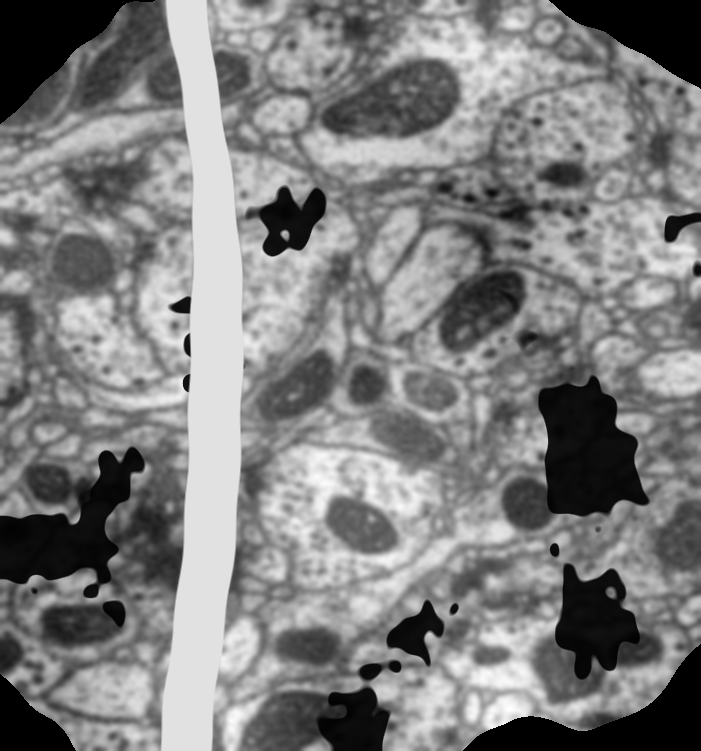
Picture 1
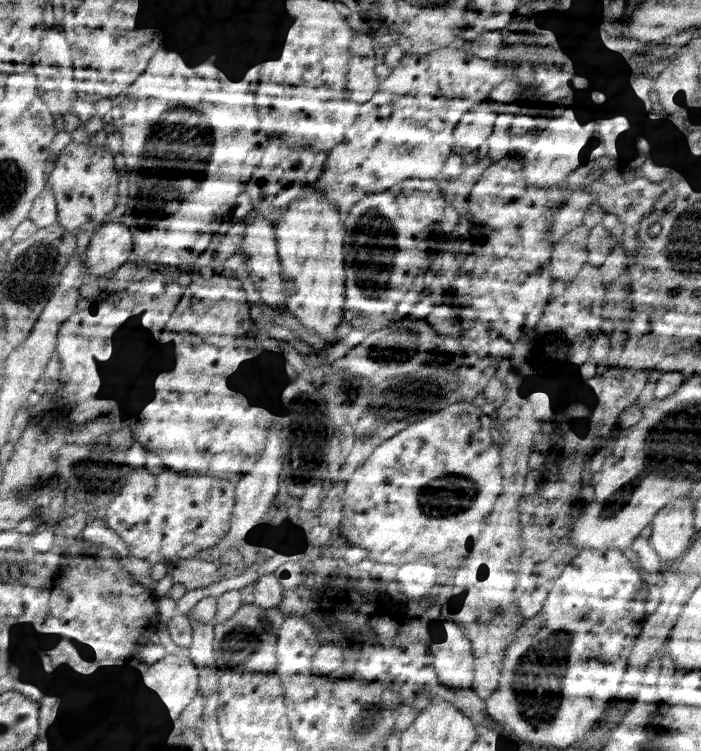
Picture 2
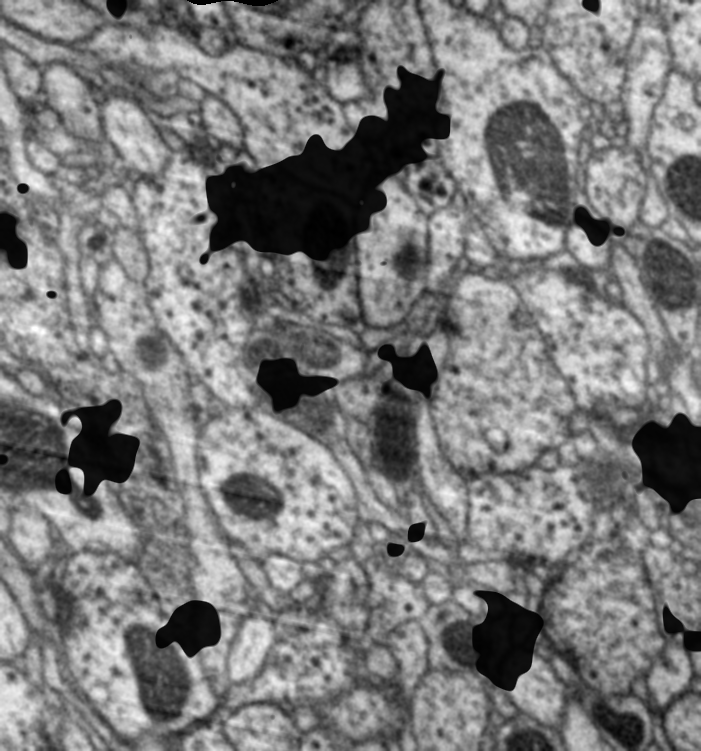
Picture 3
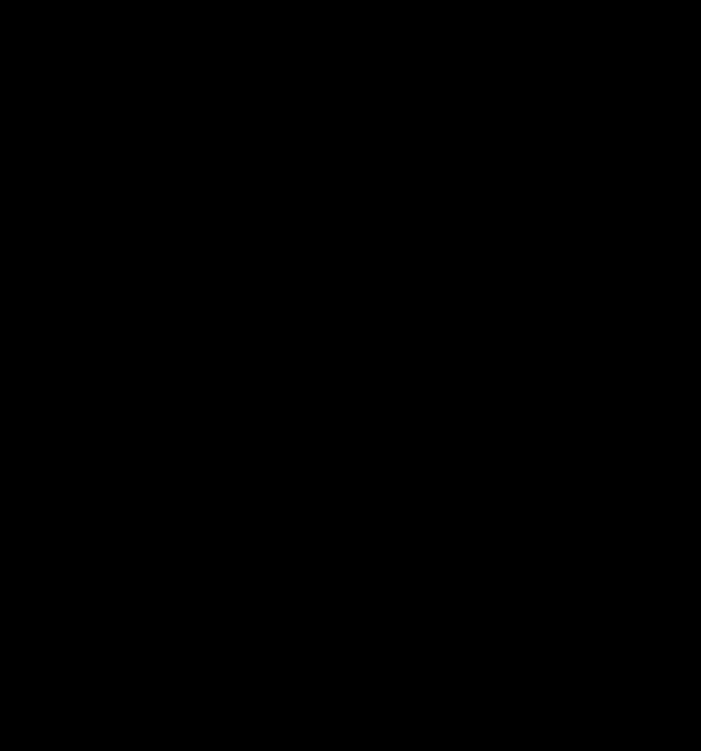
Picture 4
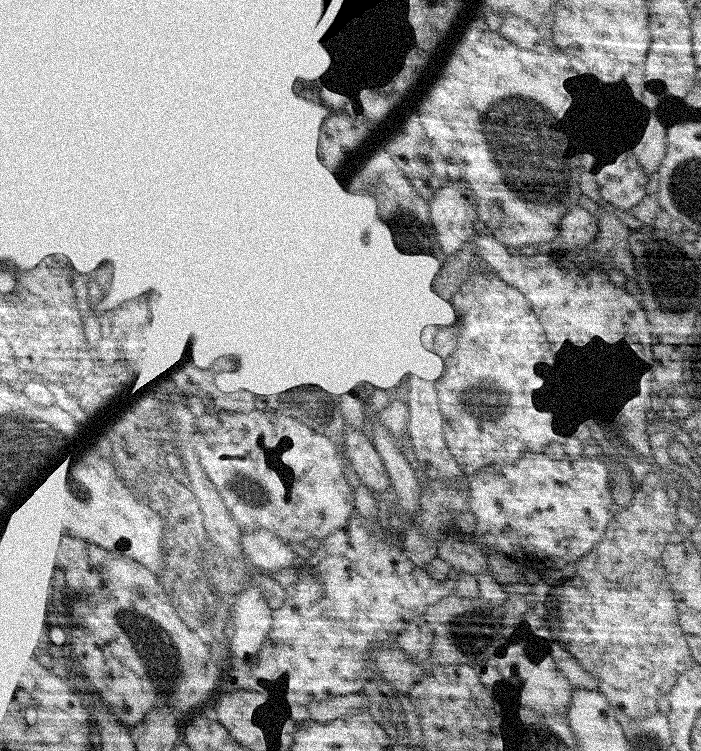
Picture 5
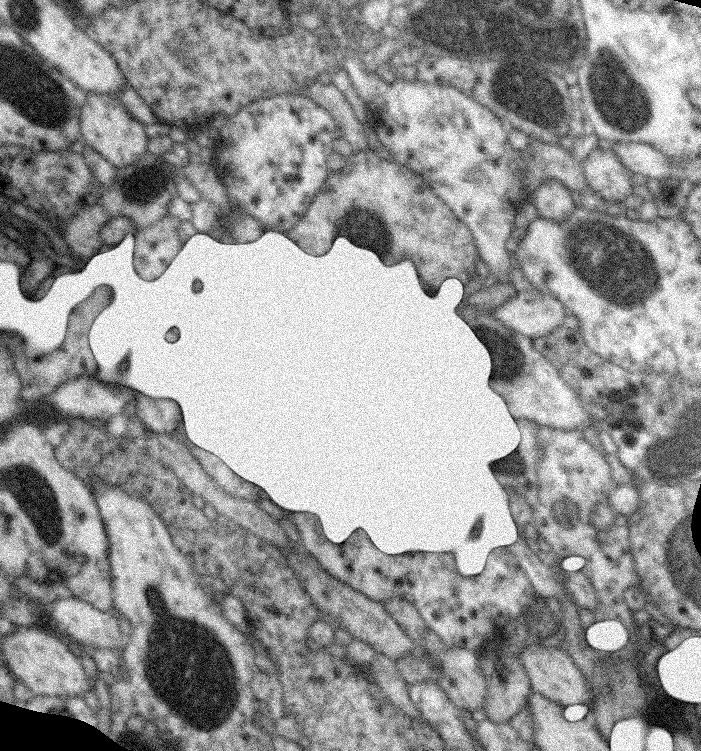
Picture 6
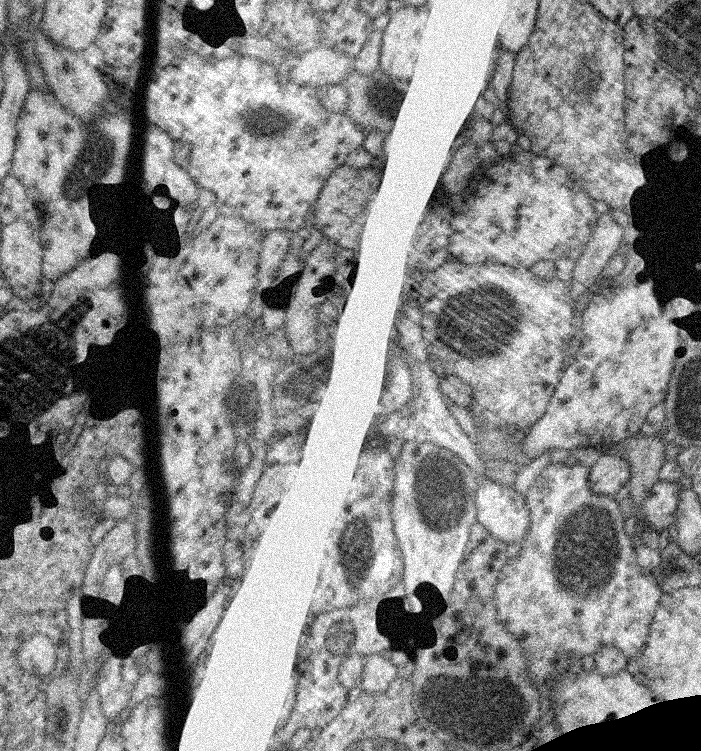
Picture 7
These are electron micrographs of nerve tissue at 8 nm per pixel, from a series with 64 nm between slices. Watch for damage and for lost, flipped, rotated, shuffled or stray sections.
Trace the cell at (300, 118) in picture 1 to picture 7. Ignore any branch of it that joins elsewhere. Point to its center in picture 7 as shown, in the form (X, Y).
(607, 476)

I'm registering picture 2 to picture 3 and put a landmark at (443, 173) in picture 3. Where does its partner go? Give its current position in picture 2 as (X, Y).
(257, 173)

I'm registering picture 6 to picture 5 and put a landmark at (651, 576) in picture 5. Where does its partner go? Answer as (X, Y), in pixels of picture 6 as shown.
(240, 44)

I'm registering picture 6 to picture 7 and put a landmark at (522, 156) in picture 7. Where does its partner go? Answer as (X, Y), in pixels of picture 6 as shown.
(227, 130)

